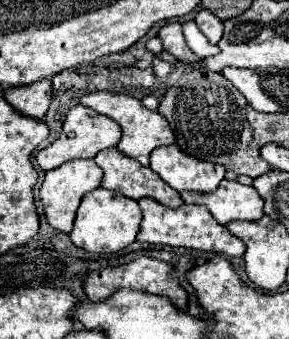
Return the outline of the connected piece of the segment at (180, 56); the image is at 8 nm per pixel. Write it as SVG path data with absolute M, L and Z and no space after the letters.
M166 23L160 31L158 31L158 37L162 39L162 45L164 49L174 55L178 61L188 61L188 63L196 63L198 57L190 51L190 47L186 45L184 41L184 35L182 35L182 25L180 23Z

